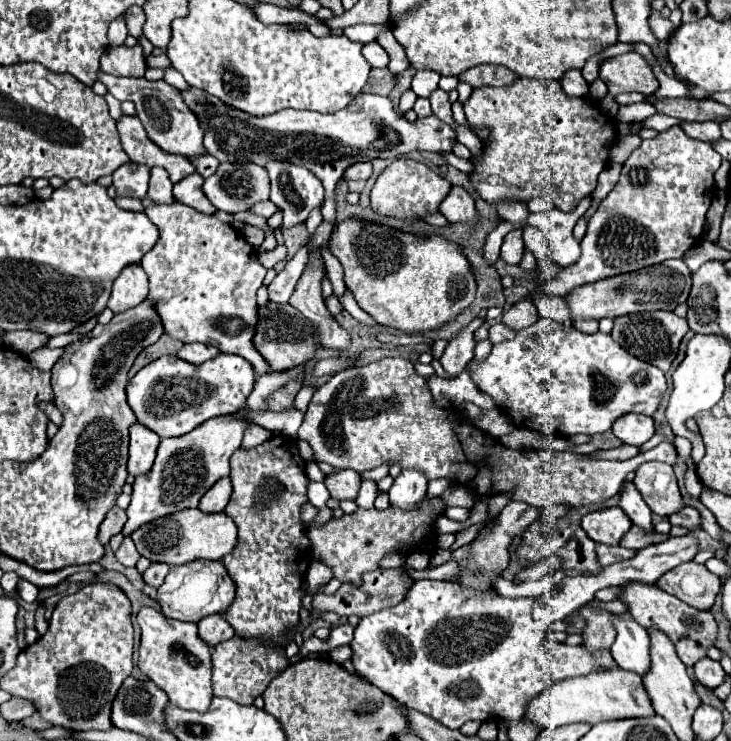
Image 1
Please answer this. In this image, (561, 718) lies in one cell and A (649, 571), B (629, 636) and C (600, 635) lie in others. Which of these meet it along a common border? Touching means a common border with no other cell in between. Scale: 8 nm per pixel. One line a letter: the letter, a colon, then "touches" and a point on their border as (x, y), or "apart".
A: touches (563, 679)
B: touches (630, 670)
C: apart

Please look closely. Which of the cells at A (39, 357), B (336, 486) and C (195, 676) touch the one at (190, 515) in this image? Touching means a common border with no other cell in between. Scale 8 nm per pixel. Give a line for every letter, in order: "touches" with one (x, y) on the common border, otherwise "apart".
A: apart
B: apart
C: apart

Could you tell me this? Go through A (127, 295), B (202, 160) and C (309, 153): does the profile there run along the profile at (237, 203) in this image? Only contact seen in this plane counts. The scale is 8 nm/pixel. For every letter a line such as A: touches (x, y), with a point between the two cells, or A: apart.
A: apart
B: touches (214, 171)
C: touches (242, 163)

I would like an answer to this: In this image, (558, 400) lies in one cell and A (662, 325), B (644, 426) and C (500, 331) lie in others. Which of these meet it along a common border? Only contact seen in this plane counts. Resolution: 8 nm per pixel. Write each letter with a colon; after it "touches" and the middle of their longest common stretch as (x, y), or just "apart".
A: touches (633, 354)
B: touches (630, 412)
C: touches (507, 340)

